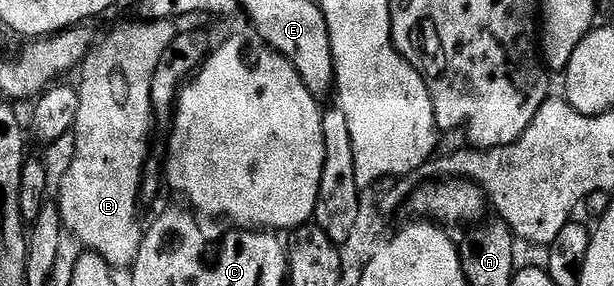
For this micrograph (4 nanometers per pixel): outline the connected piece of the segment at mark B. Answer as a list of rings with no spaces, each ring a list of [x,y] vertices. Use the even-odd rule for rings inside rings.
[[[157,19],[155,21],[139,21],[140,23],[124,23],[121,27],[116,27],[104,40],[100,43],[100,48],[89,50],[84,56],[82,64],[82,72],[84,71],[84,80],[78,83],[80,92],[80,104],[76,110],[76,122],[74,124],[74,150],[71,152],[72,164],[68,167],[68,172],[64,175],[64,180],[60,183],[60,197],[58,196],[58,204],[60,206],[60,215],[63,226],[66,228],[67,234],[73,235],[78,242],[84,246],[93,255],[100,255],[113,269],[131,268],[136,262],[138,253],[140,252],[140,241],[142,238],[142,226],[140,227],[140,207],[142,200],[140,195],[141,180],[146,174],[144,167],[144,154],[148,151],[148,134],[152,131],[152,119],[154,120],[154,112],[151,105],[151,79],[154,77],[155,70],[158,67],[158,61],[162,58],[163,51],[172,41],[174,41],[178,27],[175,22],[166,19]]]

